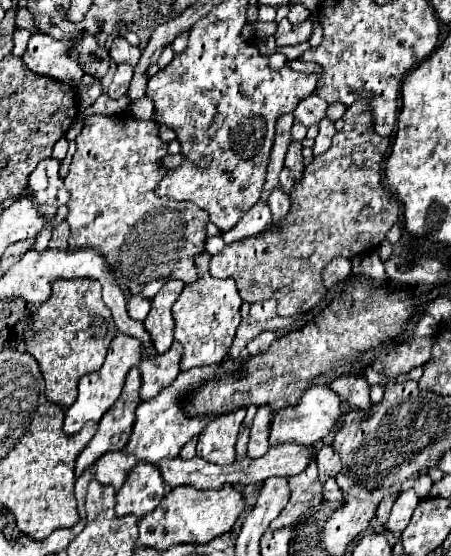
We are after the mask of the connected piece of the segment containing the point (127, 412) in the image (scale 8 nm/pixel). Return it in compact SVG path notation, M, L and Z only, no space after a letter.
M132 368L126 376L124 390L116 404L102 416L98 432L88 442L88 446L80 452L76 460L76 474L82 474L90 464L94 464L102 454L106 452L118 452L124 450L132 426L134 426L134 412L140 404L140 372L138 368Z

